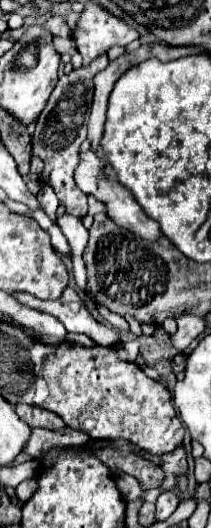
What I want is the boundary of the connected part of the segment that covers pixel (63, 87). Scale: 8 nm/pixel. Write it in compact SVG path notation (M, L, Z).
M102 55L90 63L90 67L74 69L70 75L58 79L44 111L36 121L36 131L32 135L32 155L44 161L44 169L40 173L40 181L50 185L58 195L60 205L66 207L66 213L74 217L84 217L88 211L86 195L74 183L74 169L78 167L78 147L86 139L86 119L90 115L90 99L94 93L92 79L100 69L108 67L108 57Z

